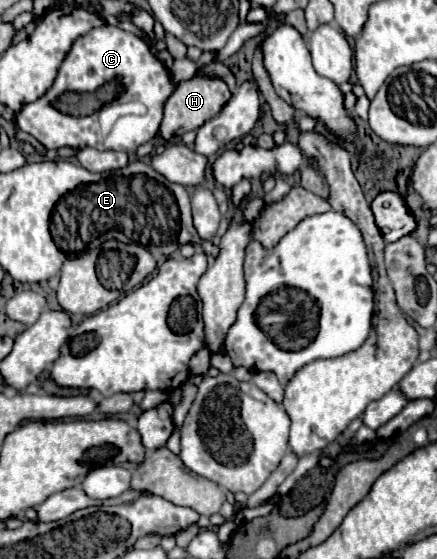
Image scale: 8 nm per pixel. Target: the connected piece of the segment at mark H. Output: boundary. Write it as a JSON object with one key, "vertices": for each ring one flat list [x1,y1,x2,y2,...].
{"vertices":[[194,74,190,80,178,82,172,96,164,106,164,122,160,126,160,134,164,140,170,140,176,134,184,134,188,130,198,130,206,120,214,118,220,108,230,100,230,90,222,78,210,78,202,74]]}

